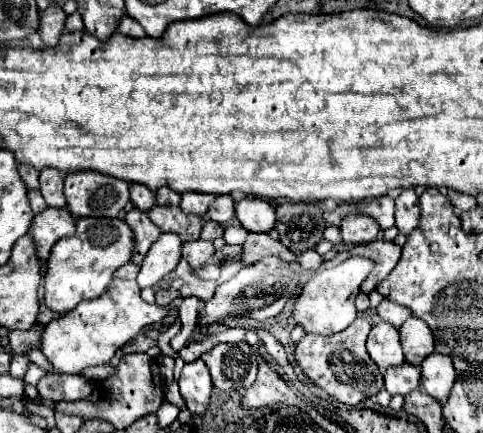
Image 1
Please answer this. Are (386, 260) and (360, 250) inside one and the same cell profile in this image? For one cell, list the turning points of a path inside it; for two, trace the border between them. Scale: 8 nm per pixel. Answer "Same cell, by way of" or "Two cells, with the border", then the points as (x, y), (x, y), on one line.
Same cell, by way of (374, 254)

